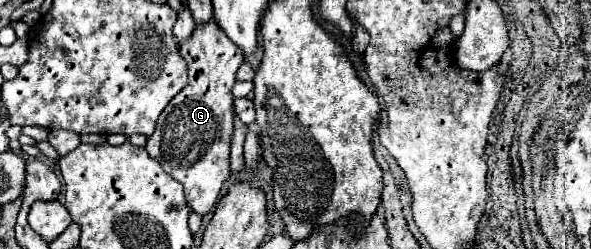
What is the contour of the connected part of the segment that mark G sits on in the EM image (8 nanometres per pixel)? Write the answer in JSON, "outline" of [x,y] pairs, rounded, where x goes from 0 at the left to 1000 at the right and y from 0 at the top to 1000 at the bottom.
{"outline":[[[352,80],[345,96],[332,96],[321,153],[315,153],[305,177],[305,209],[308,209],[308,233],[318,249],[318,345],[305,378],[298,378],[294,402],[288,402],[288,418],[271,458],[261,538],[250,554],[250,618],[257,635],[264,635],[284,699],[291,699],[301,731],[308,731],[318,827],[328,851],[335,851],[338,867],[345,867],[369,811],[372,755],[376,755],[379,723],[389,707],[386,627],[389,627],[389,546],[393,546],[396,442],[413,498],[423,498],[423,490],[430,490],[430,418],[426,418],[426,402],[399,394],[396,434],[393,434],[393,369],[389,361],[399,329],[399,289],[413,249],[413,217],[406,193],[399,193],[396,169],[386,169],[386,145],[372,120],[372,104],[362,80]]]}

